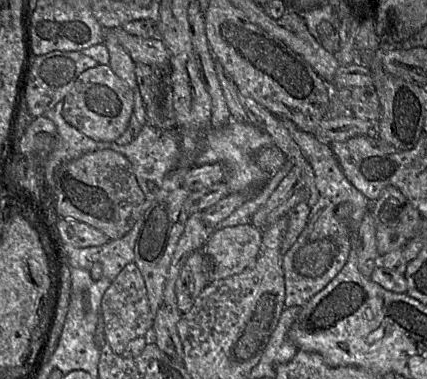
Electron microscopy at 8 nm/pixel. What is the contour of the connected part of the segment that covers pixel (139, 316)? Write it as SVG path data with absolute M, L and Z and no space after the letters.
M135 264L126 265L111 281L102 297L100 314L105 340L117 355L122 354L131 340L150 335L156 313L151 311L144 279Z

